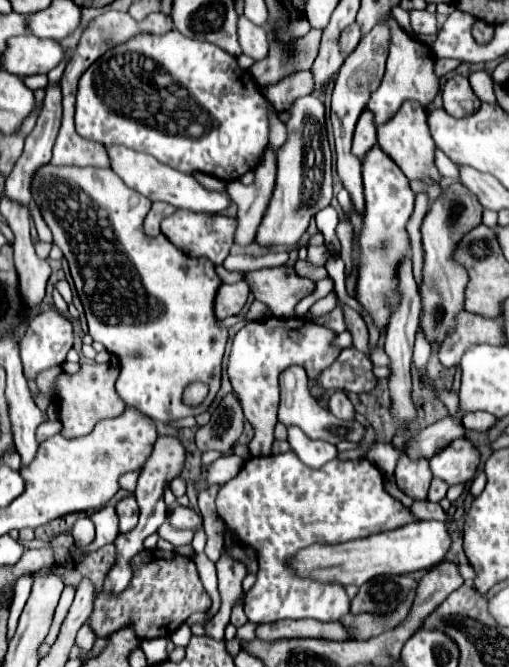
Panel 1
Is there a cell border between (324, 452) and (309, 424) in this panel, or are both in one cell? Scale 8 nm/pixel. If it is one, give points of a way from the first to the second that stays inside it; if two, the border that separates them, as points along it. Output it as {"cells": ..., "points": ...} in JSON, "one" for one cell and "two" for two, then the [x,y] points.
{"cells":"two","points":[[287,429],[295,426],[301,429],[305,435],[308,435],[309,439],[326,441],[336,445]]}

